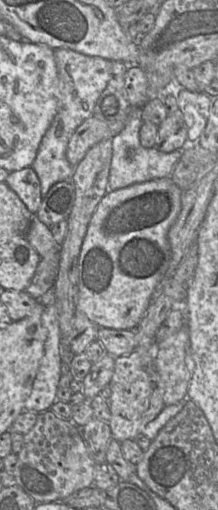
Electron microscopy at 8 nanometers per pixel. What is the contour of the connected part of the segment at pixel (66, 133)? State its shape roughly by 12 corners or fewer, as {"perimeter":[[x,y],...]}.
{"perimeter":[[55,49],[58,109],[31,165],[42,198],[72,180],[66,157],[113,62]]}

